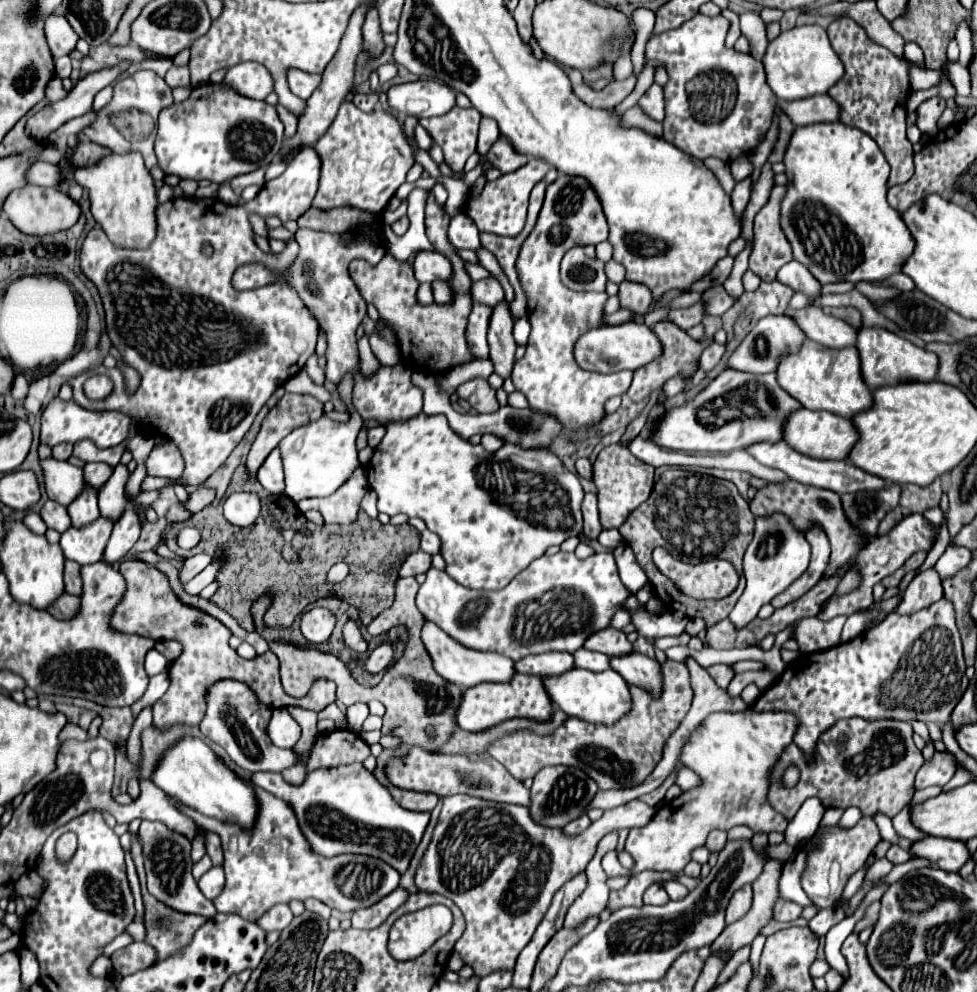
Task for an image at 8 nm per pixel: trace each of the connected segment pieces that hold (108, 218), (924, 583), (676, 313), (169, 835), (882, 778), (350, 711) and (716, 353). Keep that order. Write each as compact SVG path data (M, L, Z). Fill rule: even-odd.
M131 152L131 154L125 154L125 156L113 154L113 156L107 156L105 160L101 160L101 164L95 164L93 168L75 168L73 178L75 178L77 184L81 184L89 190L93 218L99 222L99 226L103 228L103 232L107 234L107 238L115 246L137 248L137 250L151 246L151 242L157 236L157 206L159 206L159 202L157 202L155 180L151 178L149 170L145 168L139 152Z
M929 568L913 578L913 582L907 586L905 596L895 612L897 614L913 614L913 612L919 612L921 608L925 608L941 598L943 598L941 578L935 572L935 568Z
M699 300L697 304L693 304L693 306L689 306L689 308L671 310L669 316L667 316L667 320L673 320L673 322L681 324L681 328L689 330L691 326L699 324L699 322L703 320L703 316L705 316L705 302Z
M141 822L139 840L143 846L143 858L145 858L147 890L157 900L169 904L171 908L177 908L179 912L191 912L191 914L213 918L217 914L215 904L203 896L203 892L197 886L197 880L191 876L193 862L191 862L189 838L181 836L181 832L167 828L163 822Z
M859 716L839 720L819 736L813 750L813 760L809 760L795 744L789 744L783 750L771 770L769 804L787 820L791 820L799 806L811 796L819 798L825 808L857 806L863 810L863 816L883 812L893 818L905 804L911 802L915 772L923 764L923 754L913 744L911 736L911 724L901 720L879 718L871 722ZM789 764L795 764L801 770L801 778L791 790L781 786L781 774Z
M359 702L359 704L353 704L347 708L347 720L349 720L349 730L353 732L359 732L363 720L369 716L369 706Z
M713 342L713 344L701 354L701 368L703 368L705 372L711 372L711 370L719 364L719 360L723 358L723 354L725 354L725 346Z

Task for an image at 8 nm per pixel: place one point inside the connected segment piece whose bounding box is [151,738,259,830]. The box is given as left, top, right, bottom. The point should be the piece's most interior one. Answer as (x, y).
(191, 772)

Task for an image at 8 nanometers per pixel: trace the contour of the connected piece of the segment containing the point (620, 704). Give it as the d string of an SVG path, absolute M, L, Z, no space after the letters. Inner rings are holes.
M573 668L561 676L543 678L543 684L545 684L547 694L551 696L553 704L557 704L569 716L575 716L575 718L591 722L591 724L613 726L623 716L627 716L633 706L631 694L629 694L629 684L619 676L619 672L615 672L611 668L605 672L589 672L583 668Z

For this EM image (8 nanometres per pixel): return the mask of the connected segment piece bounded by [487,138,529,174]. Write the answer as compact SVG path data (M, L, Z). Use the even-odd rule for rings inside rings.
M499 138L499 140L489 148L489 152L487 152L487 162L491 162L491 164L493 164L495 168L499 168L503 174L521 168L527 160L529 160L529 158L517 154L517 152L513 150L513 146L511 146L507 140L503 140L503 138Z

